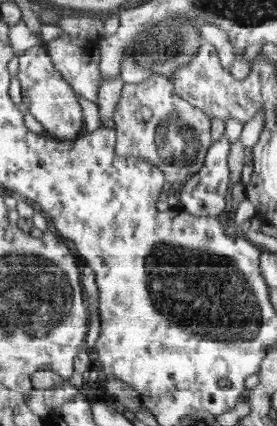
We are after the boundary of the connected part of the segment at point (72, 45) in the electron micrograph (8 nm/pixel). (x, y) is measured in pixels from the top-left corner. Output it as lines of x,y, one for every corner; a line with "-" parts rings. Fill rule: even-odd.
62,33
50,40
46,48
53,64
72,85
76,95
98,107
103,82
99,41

